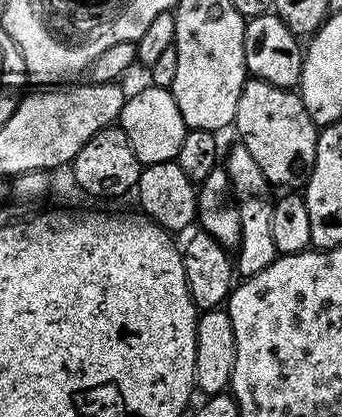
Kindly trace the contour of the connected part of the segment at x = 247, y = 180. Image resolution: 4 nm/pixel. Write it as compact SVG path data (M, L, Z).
M234 143L234 148L230 150L229 157L227 156L228 152L224 157L223 167L229 175L229 181L233 183L233 199L237 201L237 209L241 215L241 242L235 252L235 272L238 277L244 278L259 274L259 270L267 270L267 266L271 266L271 262L278 258L277 249L269 246L275 188L241 143Z

